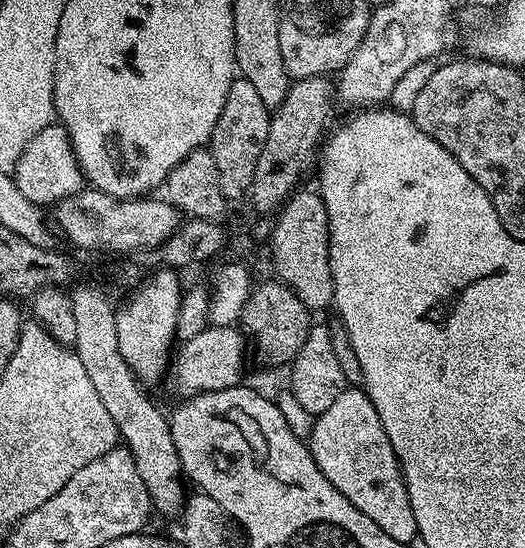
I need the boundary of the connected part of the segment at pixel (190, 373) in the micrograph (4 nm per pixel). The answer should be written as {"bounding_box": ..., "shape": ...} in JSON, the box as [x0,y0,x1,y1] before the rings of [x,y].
{"bounding_box":[172,325,248,397],"shape":[[[208,325],[196,337],[185,340],[177,348],[172,359],[174,383],[187,396],[193,397],[204,391],[219,391],[237,387],[242,379],[242,354],[247,354],[248,343],[237,326],[220,327]]]}

